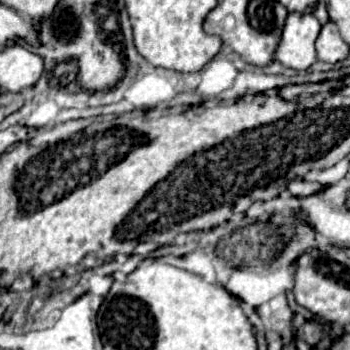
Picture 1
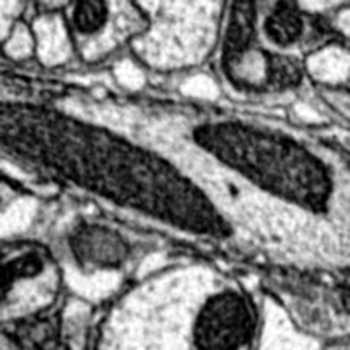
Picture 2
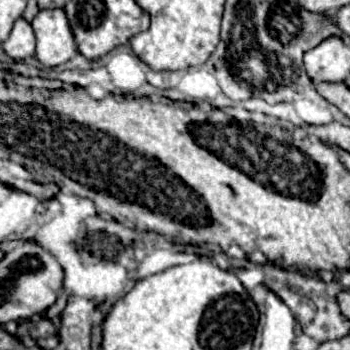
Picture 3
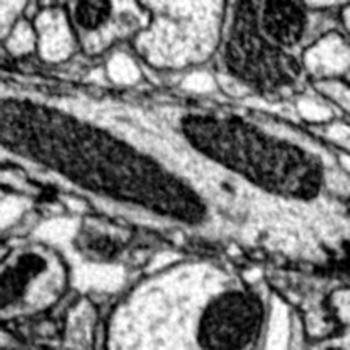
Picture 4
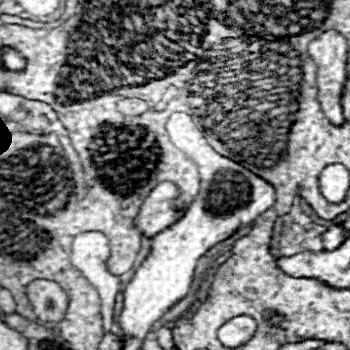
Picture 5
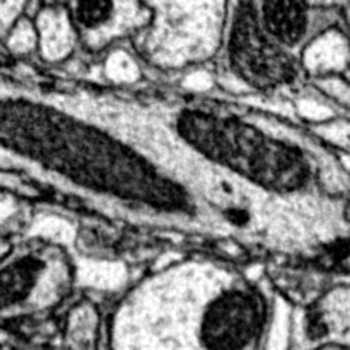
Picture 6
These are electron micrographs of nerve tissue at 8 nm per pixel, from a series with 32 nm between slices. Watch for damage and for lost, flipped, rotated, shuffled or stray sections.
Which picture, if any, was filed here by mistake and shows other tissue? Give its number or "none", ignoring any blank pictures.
5

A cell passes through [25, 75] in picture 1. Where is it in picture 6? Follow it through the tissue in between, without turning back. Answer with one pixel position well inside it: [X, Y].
[330, 54]

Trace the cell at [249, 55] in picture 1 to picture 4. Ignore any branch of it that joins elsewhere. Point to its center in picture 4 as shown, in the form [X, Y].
[104, 13]

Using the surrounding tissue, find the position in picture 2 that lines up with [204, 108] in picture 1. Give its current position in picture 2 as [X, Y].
[145, 108]

